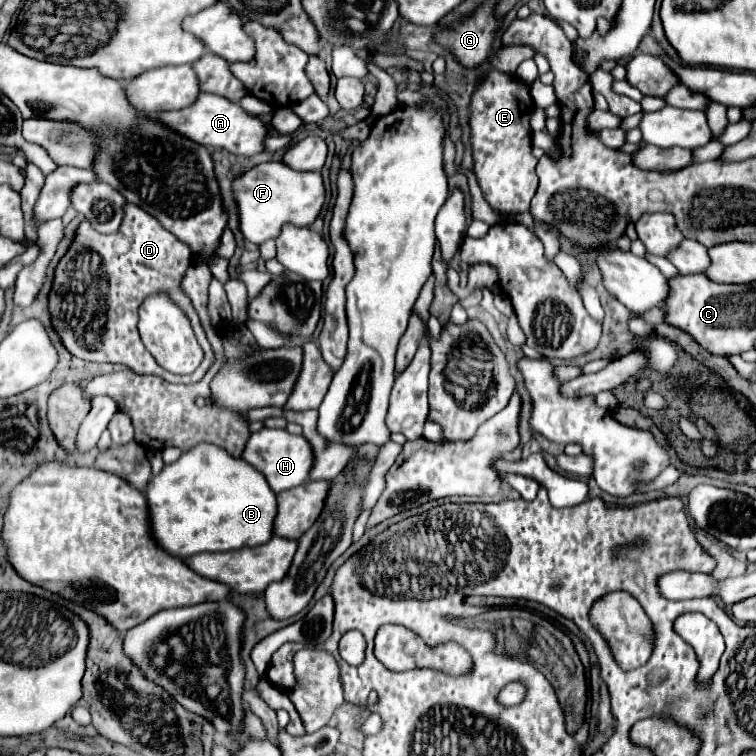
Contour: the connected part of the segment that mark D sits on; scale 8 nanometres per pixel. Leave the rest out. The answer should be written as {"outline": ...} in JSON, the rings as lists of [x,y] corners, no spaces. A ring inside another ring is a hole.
{"outline":[[[132,203],[126,205],[124,221],[122,221],[120,231],[115,235],[101,235],[90,225],[88,220],[83,220],[77,228],[73,243],[55,269],[53,286],[48,294],[48,309],[52,313],[54,329],[62,337],[66,349],[72,355],[76,355],[84,361],[120,363],[120,365],[126,365],[128,369],[132,369],[136,373],[152,373],[152,375],[158,375],[158,377],[162,377],[170,383],[196,383],[204,377],[208,367],[214,363],[214,353],[212,353],[210,343],[204,335],[200,319],[198,319],[194,307],[190,305],[190,299],[180,291],[180,281],[184,277],[184,271],[188,269],[188,263],[192,263],[190,247],[180,243],[170,231],[166,231],[162,225],[158,225],[158,221],[152,215],[144,213],[138,205],[132,205]],[[87,251],[98,253],[100,259],[102,259],[104,273],[106,273],[106,279],[108,279],[108,293],[106,293],[108,311],[106,311],[106,325],[102,327],[96,343],[90,341],[90,345],[80,345],[80,341],[86,341],[86,339],[80,339],[80,331],[76,331],[74,325],[64,325],[64,317],[66,317],[65,298],[70,292],[70,287],[68,287],[70,283],[66,283],[66,281],[72,280],[72,277],[70,277],[72,270],[69,269],[69,265],[80,253]],[[152,293],[166,293],[176,305],[180,305],[180,309],[184,309],[184,315],[190,319],[190,325],[196,333],[196,339],[198,339],[198,343],[204,351],[204,361],[198,367],[198,375],[168,373],[166,369],[162,369],[156,363],[154,357],[144,347],[144,343],[140,341],[140,333],[138,333],[138,327],[136,327],[138,325],[138,307]]]}

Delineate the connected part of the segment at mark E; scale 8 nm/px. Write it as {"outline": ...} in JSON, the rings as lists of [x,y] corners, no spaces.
{"outline":[[[492,69],[482,81],[482,85],[474,91],[470,103],[472,155],[476,177],[490,207],[504,213],[528,211],[538,187],[538,159],[532,155],[532,133],[529,124],[532,97],[528,91],[528,85],[524,85],[518,77]]]}

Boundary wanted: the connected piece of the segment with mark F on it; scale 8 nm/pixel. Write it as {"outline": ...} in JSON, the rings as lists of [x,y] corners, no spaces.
{"outline":[[[268,161],[252,167],[232,181],[232,195],[238,207],[238,221],[244,241],[260,245],[276,239],[284,223],[298,227],[312,225],[324,203],[324,185],[318,171],[294,171],[282,161]]]}

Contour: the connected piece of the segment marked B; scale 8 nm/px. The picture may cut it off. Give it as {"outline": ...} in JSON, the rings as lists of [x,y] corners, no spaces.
{"outline":[[[200,443],[182,453],[176,463],[164,465],[158,475],[150,477],[144,495],[156,543],[182,559],[204,551],[256,547],[272,537],[276,495],[264,475],[216,445]]]}

